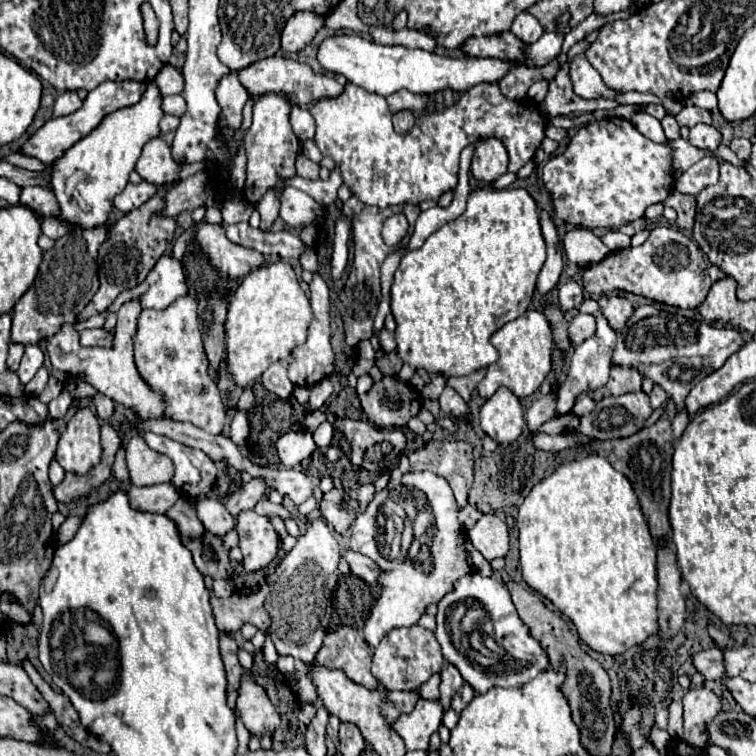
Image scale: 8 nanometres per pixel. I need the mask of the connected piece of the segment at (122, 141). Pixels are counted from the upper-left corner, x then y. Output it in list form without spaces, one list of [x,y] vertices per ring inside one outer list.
[[[150,81],[142,99],[132,105],[114,111],[104,117],[98,129],[66,149],[50,167],[50,189],[60,205],[60,217],[80,227],[104,225],[112,209],[112,199],[126,187],[128,175],[134,171],[134,163],[146,141],[160,135],[158,123],[164,115],[160,109],[158,87]]]

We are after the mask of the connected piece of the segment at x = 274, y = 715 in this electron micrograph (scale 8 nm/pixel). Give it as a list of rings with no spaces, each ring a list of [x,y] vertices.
[[[246,673],[240,679],[236,711],[240,713],[240,719],[244,721],[246,729],[252,735],[264,735],[264,733],[272,735],[274,729],[280,725],[280,715],[276,707],[270,703],[264,687],[258,685]]]

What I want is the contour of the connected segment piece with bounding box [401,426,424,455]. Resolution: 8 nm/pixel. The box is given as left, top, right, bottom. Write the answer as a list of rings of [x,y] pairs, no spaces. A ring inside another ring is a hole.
[[[404,426],[401,428],[402,432],[405,434],[407,439],[407,444],[405,447],[405,454],[408,455],[408,453],[414,452],[418,449],[420,449],[423,444],[423,439],[421,436],[418,436],[414,434],[408,427]],[[416,446],[416,447],[415,447]],[[410,451],[410,452],[408,452]]]

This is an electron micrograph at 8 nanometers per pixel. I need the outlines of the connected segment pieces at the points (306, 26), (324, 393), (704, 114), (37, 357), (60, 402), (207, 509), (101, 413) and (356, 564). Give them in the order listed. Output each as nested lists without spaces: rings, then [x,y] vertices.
[[[296,11],[288,21],[282,31],[282,49],[284,51],[300,51],[304,49],[312,37],[322,29],[324,19],[316,13],[308,11]]]
[[[326,377],[310,387],[310,391],[311,396],[308,404],[312,410],[318,410],[326,403],[334,388],[329,378]]]
[[[686,105],[678,115],[676,115],[676,121],[680,127],[694,127],[698,123],[706,123],[710,125],[712,119],[710,119],[710,113],[706,109],[700,109],[700,107],[694,107],[694,105]]]
[[[26,345],[24,349],[24,357],[20,361],[20,369],[18,369],[18,377],[20,383],[26,385],[32,381],[32,377],[36,375],[36,371],[42,367],[44,363],[44,351],[38,345]]]
[[[62,391],[56,399],[52,399],[50,403],[48,403],[48,409],[50,409],[50,417],[64,417],[66,415],[66,411],[68,411],[68,407],[70,407],[70,403],[72,403],[72,395],[70,395],[70,391]]]
[[[206,497],[196,501],[196,511],[198,511],[198,519],[204,523],[208,533],[224,537],[236,525],[236,519],[226,511],[224,503],[220,503],[218,499]]]
[[[98,395],[94,401],[96,401],[94,405],[96,405],[96,411],[98,411],[98,419],[108,421],[110,415],[114,413],[114,403],[112,403],[112,399],[108,399],[106,395]]]
[[[346,549],[342,557],[346,559],[346,563],[350,565],[350,571],[356,577],[360,577],[360,579],[364,579],[368,583],[376,583],[376,579],[378,579],[378,565],[372,559],[368,559],[366,555],[356,553],[352,549]]]

